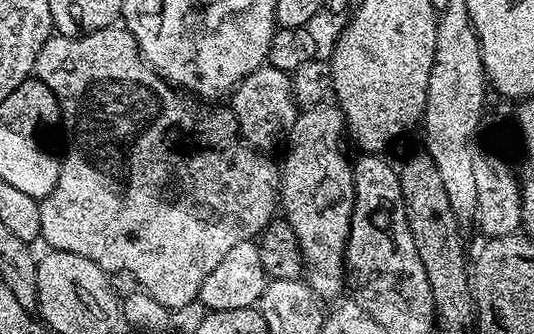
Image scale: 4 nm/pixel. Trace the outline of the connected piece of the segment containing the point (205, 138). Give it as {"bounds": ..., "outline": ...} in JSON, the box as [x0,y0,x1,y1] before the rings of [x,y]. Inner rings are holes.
{"bounds":[34,25,277,308],"outline":[[[113,25],[85,35],[53,33],[38,53],[34,75],[54,93],[62,112],[62,127],[68,130],[68,144],[64,147],[64,155],[62,151],[58,181],[52,192],[40,200],[40,216],[42,217],[40,239],[48,242],[47,246],[51,250],[76,253],[81,257],[89,258],[107,273],[125,271],[126,274],[133,275],[140,282],[137,284],[159,304],[168,308],[178,308],[199,300],[202,281],[210,277],[210,272],[218,266],[218,261],[222,261],[222,257],[226,257],[226,253],[230,253],[230,249],[234,249],[234,245],[238,245],[243,239],[255,240],[264,230],[264,226],[277,214],[277,164],[272,164],[267,154],[248,145],[240,134],[240,122],[227,106],[209,106],[207,102],[191,94],[181,93],[168,80],[163,79],[144,60],[143,55],[140,54],[140,46],[136,44],[136,38],[130,34],[127,27]]]}

